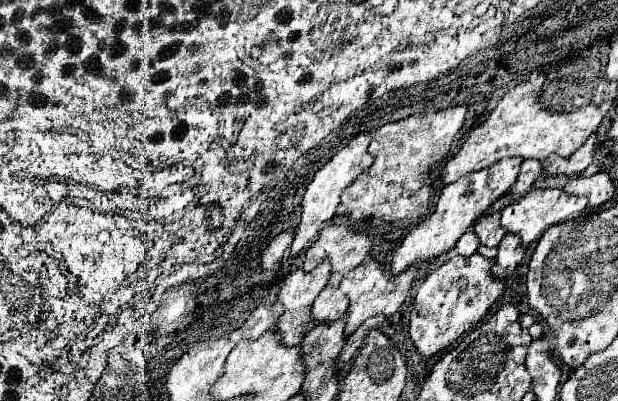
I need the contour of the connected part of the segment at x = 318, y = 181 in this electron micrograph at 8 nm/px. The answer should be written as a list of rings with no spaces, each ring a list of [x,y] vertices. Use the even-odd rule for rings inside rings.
[[[357,134],[343,150],[339,150],[323,168],[317,170],[313,182],[307,186],[305,190],[305,198],[303,198],[303,214],[301,214],[301,224],[297,226],[297,234],[295,240],[291,244],[291,254],[297,256],[305,246],[309,246],[317,234],[321,232],[323,226],[327,226],[327,222],[335,216],[335,210],[341,202],[341,192],[361,174],[365,172],[371,164],[373,164],[373,156],[367,152],[371,144],[371,136],[369,134]]]

